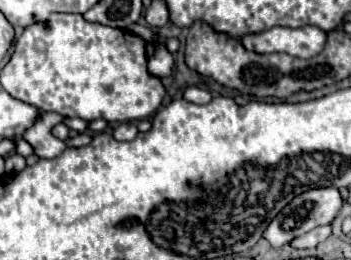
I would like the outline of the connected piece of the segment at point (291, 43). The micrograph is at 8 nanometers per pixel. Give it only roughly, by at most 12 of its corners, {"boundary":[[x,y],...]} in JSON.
{"boundary":[[315,26],[271,28],[243,36],[251,52],[317,56],[327,32]]}

